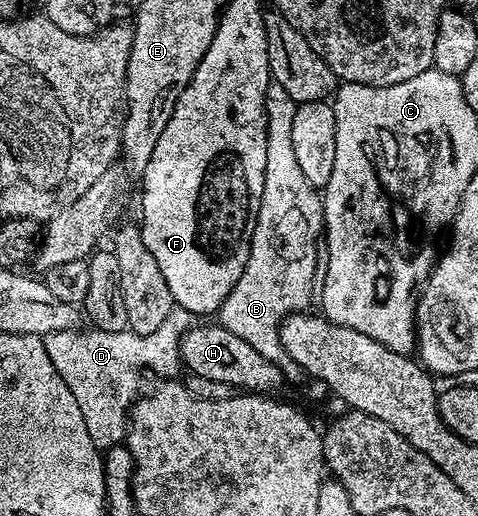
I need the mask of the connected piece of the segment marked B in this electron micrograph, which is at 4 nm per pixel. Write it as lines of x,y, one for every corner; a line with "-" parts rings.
268,85
265,99
265,187
251,236
249,261
245,263
245,271
241,271
241,279
237,279
237,287
229,291
225,303
217,311
218,324
233,331
233,335
241,335
245,343
257,347
265,359
280,367
286,366
289,358
283,349
279,328
283,326
283,318
312,308
317,270
321,265
321,238
324,236
320,190
306,182
293,152
296,104
279,85

